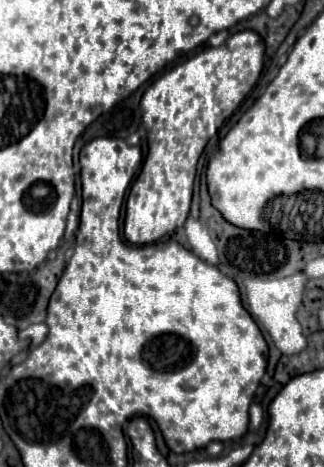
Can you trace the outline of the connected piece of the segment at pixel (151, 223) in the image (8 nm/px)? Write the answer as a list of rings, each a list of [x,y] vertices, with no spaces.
[[[240,31],[226,39],[220,47],[206,47],[192,59],[176,65],[158,77],[142,95],[142,123],[148,135],[148,157],[142,165],[140,175],[130,187],[126,201],[124,237],[134,245],[154,243],[166,233],[182,227],[192,201],[192,185],[196,177],[196,163],[208,143],[208,139],[218,133],[222,123],[240,107],[246,96],[253,90],[264,65],[264,43],[256,31]]]

